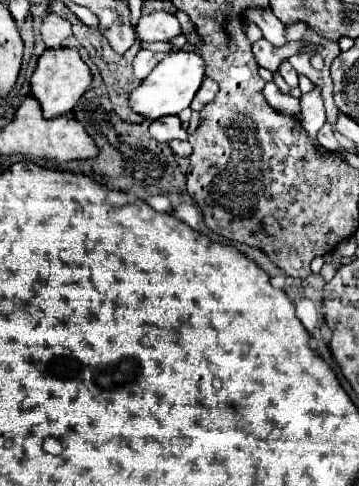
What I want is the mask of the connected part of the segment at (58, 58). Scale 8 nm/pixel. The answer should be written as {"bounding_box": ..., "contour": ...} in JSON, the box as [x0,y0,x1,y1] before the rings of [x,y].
{"bounding_box":[30,48,92,118],"contour":[[[46,48],[36,62],[36,68],[30,80],[30,92],[40,102],[44,118],[52,118],[52,116],[72,112],[72,106],[90,88],[90,84],[92,84],[90,68],[84,64],[76,48],[58,48],[58,50]]]}

